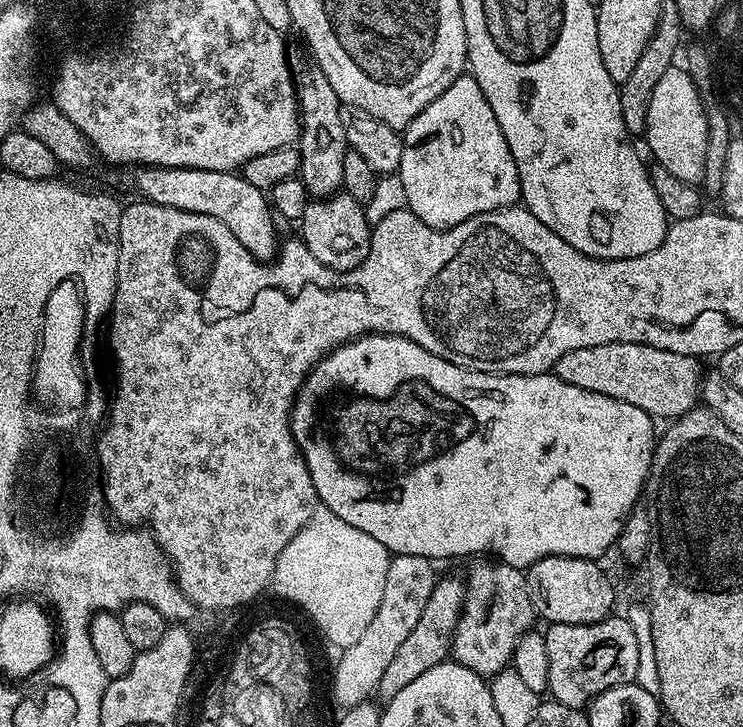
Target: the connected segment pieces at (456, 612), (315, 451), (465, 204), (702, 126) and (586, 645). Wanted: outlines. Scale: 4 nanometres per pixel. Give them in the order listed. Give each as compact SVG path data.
M450 576L437 579L430 601L427 602L421 618L418 618L417 625L410 630L409 637L401 643L401 648L397 649L397 653L390 658L390 663L386 666L385 673L382 674L382 682L378 689L381 701L392 700L394 694L398 694L398 690L404 689L405 686L410 686L414 678L418 678L419 675L447 659L451 651L453 632L464 604L464 585L461 579L459 581Z
M383 334L359 336L357 340L349 340L323 356L304 377L304 385L297 390L296 401L292 403L290 417L292 436L310 470L316 499L323 507L338 514L342 522L350 522L350 526L362 530L362 534L378 538L378 542L382 542L389 553L398 556L414 554L439 562L451 556L475 557L477 554L487 554L501 564L509 564L521 570L527 570L531 564L547 556L600 558L607 548L611 549L615 545L624 521L632 515L639 501L636 499L639 496L641 499L648 483L652 453L656 451L658 439L658 432L652 429L652 424L653 417L638 406L571 385L555 374L505 376L494 372L475 372L454 366L446 362L446 358L430 354L430 350L422 350L422 346L418 346L418 342L410 342L410 338Z
M465 74L457 78L414 122L410 122L408 127L403 129L404 149L402 150L402 162L400 163L399 178L403 188L406 189L407 209L416 215L419 220L426 222L426 226L431 228L453 228L458 222L466 222L466 218L477 216L483 212L492 212L496 208L511 208L520 200L520 179L518 178L518 166L514 166L514 158L510 154L510 146L506 146L506 138L502 138L502 126L498 126L498 118L494 118L494 110L490 110L490 102L486 102L486 94L482 94L482 86L471 74Z
M673 66L666 70L658 86L654 86L642 136L648 139L648 148L653 156L651 159L655 163L665 167L682 182L695 186L701 183L706 165L707 120L691 74L683 67Z
M613 614L593 624L548 624L544 641L550 658L547 695L562 706L587 709L588 703L602 694L602 690L636 680L638 643L623 615Z

